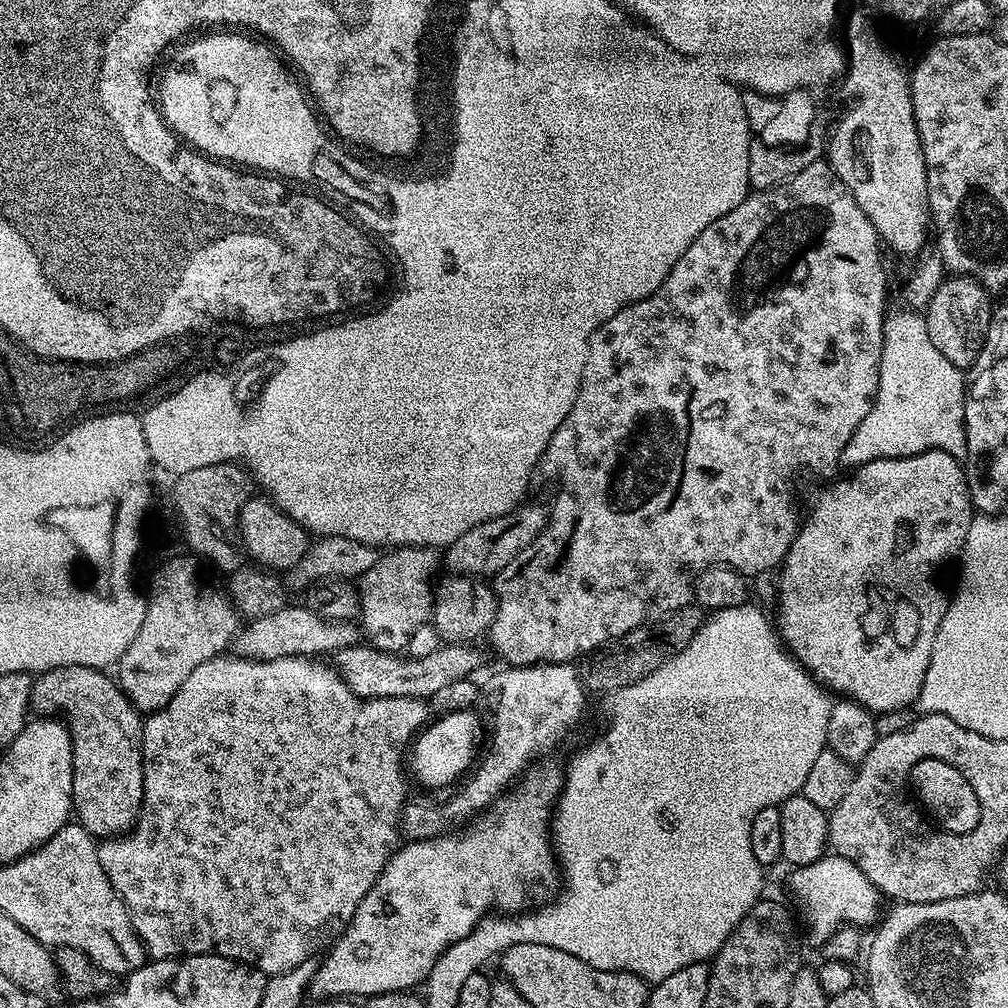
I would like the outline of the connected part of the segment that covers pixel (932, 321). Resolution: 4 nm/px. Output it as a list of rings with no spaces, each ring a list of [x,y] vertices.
[[[949,275],[938,286],[938,290],[934,290],[934,298],[930,298],[924,316],[925,325],[935,349],[947,361],[952,362],[954,367],[961,370],[971,369],[972,363],[978,358],[994,315],[991,299],[993,297],[988,289],[969,276]]]

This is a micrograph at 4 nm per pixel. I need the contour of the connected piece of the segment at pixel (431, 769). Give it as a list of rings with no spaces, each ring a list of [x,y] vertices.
[[[456,711],[443,713],[436,722],[427,725],[415,739],[410,750],[408,766],[412,775],[428,788],[440,788],[458,779],[479,757],[478,750],[483,747],[484,728],[475,711]]]

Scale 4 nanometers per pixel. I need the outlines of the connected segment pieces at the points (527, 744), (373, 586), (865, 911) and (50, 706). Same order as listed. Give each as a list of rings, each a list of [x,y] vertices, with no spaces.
[[[571,663],[567,664],[534,664],[531,666],[508,666],[492,680],[492,712],[496,715],[496,733],[492,736],[492,745],[487,745],[488,757],[479,761],[480,769],[476,777],[460,792],[460,797],[453,804],[439,808],[436,804],[405,803],[401,812],[401,831],[415,840],[426,840],[441,835],[444,824],[452,824],[459,816],[467,812],[476,812],[479,808],[487,809],[495,805],[519,781],[520,777],[541,759],[543,752],[548,752],[576,723],[584,712],[586,689],[580,681],[580,673]]]
[[[434,548],[388,550],[377,555],[374,566],[370,566],[370,570],[366,570],[366,574],[359,577],[358,620],[371,647],[379,648],[381,652],[399,653],[407,649],[416,629],[429,623],[434,599],[432,575],[436,572],[436,556],[438,552]]]
[[[825,854],[818,862],[801,868],[793,867],[791,871],[792,896],[816,942],[830,938],[830,934],[834,934],[845,924],[865,926],[864,924],[877,923],[881,915],[882,897],[870,878],[866,878],[866,874],[862,874],[862,870],[854,866],[854,862],[835,854]]]
[[[62,666],[52,668],[49,672],[41,672],[32,681],[32,698],[30,708],[37,717],[52,718],[62,714],[68,726],[68,733],[72,736],[72,806],[75,819],[94,838],[111,838],[122,836],[132,831],[137,820],[140,819],[140,807],[144,804],[144,726],[141,713],[137,712],[115,679],[107,676],[107,671],[99,667],[87,668],[86,666]]]

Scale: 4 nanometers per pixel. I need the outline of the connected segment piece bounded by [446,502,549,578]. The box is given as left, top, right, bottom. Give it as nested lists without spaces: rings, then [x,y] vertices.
[[[521,503],[510,512],[501,512],[493,518],[466,530],[462,538],[458,538],[446,549],[448,555],[448,572],[473,578],[492,578],[502,572],[526,546],[530,546],[540,536],[540,532],[548,524],[549,509],[540,504]]]

